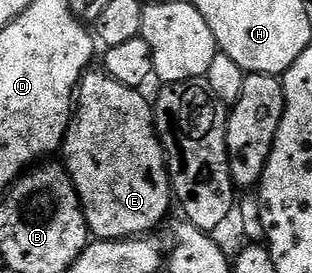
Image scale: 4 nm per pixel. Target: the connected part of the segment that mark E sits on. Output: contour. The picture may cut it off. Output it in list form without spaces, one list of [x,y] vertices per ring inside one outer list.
[[[99,68],[88,69],[79,82],[71,125],[61,147],[61,162],[77,188],[87,229],[96,239],[146,235],[170,212],[171,206],[173,210],[171,178],[167,175],[167,158],[159,143],[159,133],[155,131],[153,106],[139,94],[142,93],[136,87],[117,84]]]

